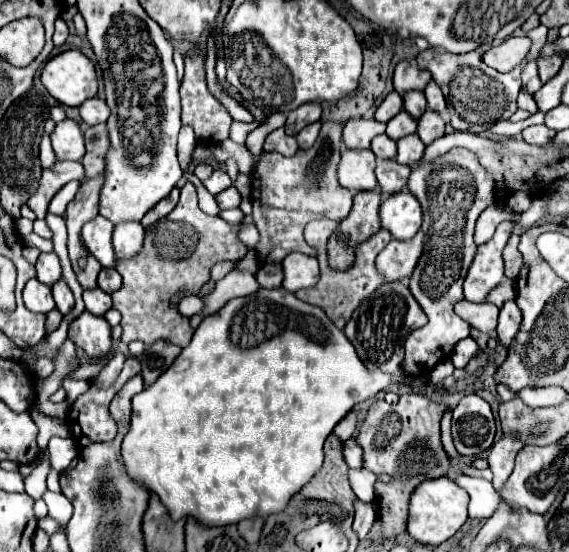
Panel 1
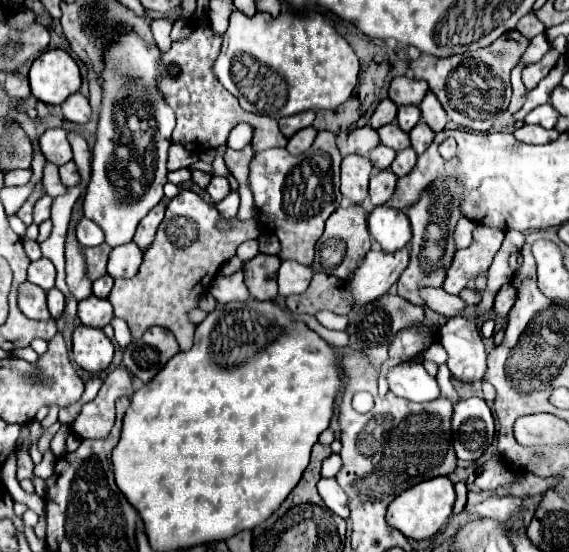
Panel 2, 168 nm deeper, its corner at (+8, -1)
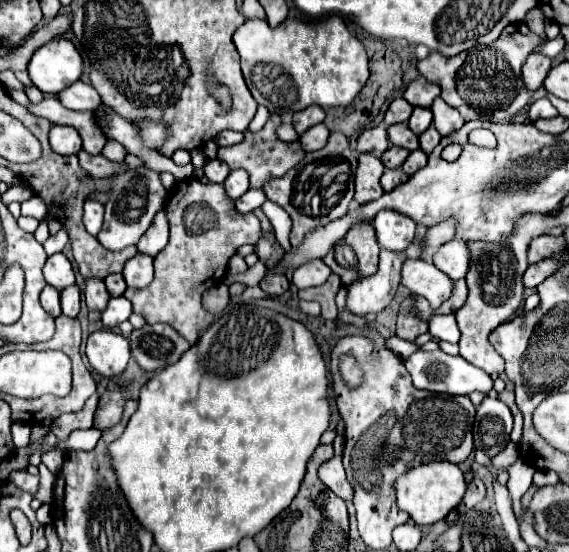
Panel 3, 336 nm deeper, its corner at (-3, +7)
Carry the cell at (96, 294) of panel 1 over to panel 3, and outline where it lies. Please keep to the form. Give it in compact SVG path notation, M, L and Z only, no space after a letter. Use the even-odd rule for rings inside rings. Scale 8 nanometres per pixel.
M125 296L111 298L107 302L107 308L101 312L101 320L105 328L115 328L121 322L125 322L129 316L131 316L131 302Z

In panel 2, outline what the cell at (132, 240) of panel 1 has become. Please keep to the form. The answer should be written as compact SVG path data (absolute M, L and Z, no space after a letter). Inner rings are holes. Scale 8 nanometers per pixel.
M134 242L116 246L110 252L108 274L112 278L132 278L132 276L136 276L136 270L140 268L140 262L142 262L142 252Z

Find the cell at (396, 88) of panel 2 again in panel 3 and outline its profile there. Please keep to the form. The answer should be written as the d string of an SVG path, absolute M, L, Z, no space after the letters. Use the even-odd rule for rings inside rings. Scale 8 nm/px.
M419 78L419 80L413 80L413 82L407 86L403 98L405 98L411 106L429 108L429 106L433 104L433 100L439 96L439 92L441 92L441 90L439 90L437 84Z

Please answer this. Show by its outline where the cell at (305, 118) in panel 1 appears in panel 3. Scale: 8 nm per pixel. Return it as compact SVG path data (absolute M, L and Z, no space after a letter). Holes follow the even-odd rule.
M311 106L311 108L305 108L305 110L293 114L293 126L295 126L295 130L297 130L299 134L303 134L307 128L323 122L323 118L325 118L323 108Z

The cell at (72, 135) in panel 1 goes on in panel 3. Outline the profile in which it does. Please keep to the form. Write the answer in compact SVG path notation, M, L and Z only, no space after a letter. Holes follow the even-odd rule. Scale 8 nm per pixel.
M53 126L49 132L51 148L57 154L77 154L81 150L81 136L71 126Z

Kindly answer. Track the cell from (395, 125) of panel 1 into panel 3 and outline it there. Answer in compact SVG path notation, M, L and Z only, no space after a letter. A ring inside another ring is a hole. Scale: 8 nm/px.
M395 124L389 126L389 140L395 146L403 146L407 150L415 150L419 146L417 136L411 132L411 128L407 124Z

